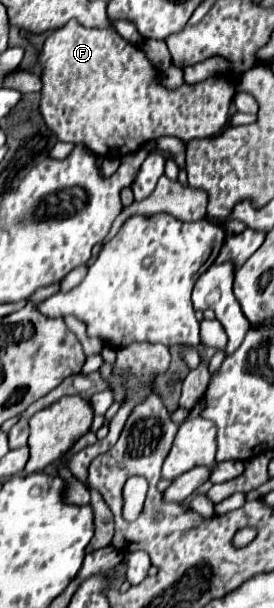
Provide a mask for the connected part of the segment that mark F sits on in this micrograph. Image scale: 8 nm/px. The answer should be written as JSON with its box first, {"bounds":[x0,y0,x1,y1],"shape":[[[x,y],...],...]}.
{"bounds":[39,20,235,158],"shape":[[[69,20],[45,40],[39,62],[43,66],[41,116],[47,128],[53,130],[61,142],[83,144],[101,158],[121,158],[159,136],[175,136],[185,144],[195,138],[215,136],[227,122],[229,100],[235,94],[233,84],[225,78],[207,78],[199,84],[183,84],[177,90],[167,90],[161,86],[159,72],[139,46],[121,40],[111,28],[85,28],[77,20]]]}

